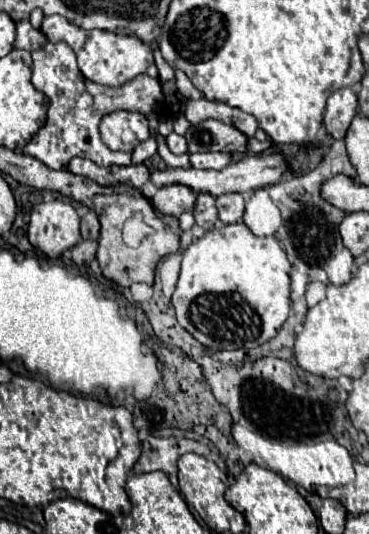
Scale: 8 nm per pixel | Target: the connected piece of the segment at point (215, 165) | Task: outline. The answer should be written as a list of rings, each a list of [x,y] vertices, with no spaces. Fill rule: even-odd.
[[[193,153],[189,157],[193,169],[223,169],[231,163],[229,153]]]

